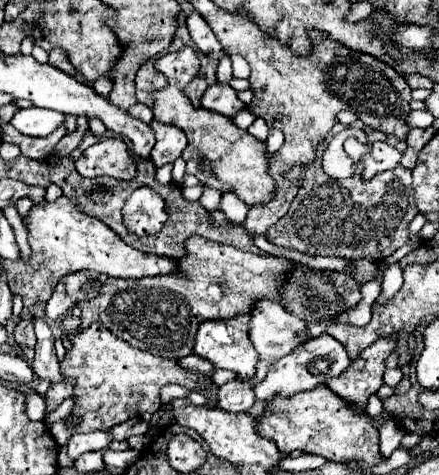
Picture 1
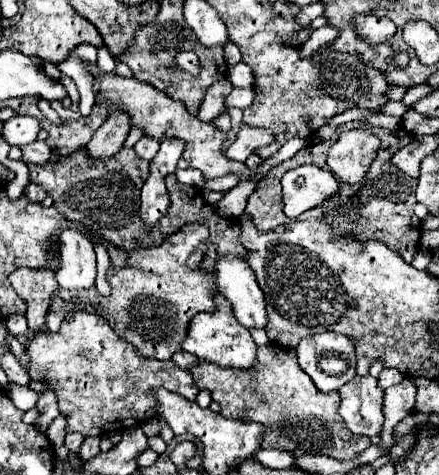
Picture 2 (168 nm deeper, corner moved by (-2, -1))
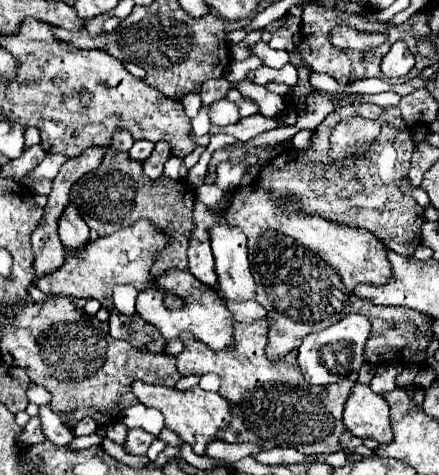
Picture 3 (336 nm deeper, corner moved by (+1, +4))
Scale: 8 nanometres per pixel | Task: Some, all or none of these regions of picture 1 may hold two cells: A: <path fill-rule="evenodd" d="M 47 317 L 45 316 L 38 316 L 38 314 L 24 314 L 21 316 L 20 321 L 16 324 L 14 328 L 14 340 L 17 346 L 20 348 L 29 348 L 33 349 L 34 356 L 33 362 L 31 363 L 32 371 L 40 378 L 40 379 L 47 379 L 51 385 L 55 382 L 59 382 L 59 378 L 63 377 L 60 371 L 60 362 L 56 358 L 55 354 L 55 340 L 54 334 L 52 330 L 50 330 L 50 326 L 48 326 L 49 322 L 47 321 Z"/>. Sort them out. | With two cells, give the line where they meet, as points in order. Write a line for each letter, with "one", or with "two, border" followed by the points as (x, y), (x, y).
A: two, border (33, 316), (32, 323), (36, 338), (33, 349)

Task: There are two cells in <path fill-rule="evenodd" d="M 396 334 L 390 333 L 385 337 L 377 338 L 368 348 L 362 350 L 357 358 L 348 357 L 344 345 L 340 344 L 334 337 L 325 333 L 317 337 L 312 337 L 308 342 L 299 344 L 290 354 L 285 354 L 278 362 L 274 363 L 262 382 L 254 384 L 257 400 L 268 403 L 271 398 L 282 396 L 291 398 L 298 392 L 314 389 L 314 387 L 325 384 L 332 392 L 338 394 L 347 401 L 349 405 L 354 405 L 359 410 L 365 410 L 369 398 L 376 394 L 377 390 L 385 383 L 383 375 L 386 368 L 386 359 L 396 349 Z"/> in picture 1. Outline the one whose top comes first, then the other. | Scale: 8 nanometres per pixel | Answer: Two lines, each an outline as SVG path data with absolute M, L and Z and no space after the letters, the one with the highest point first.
M325 333L317 337L312 337L308 342L299 344L298 347L290 354L285 354L278 362L274 363L268 374L262 382L254 384L257 400L268 403L271 398L282 396L283 398L291 398L292 395L298 392L314 389L314 387L329 381L330 378L338 377L342 374L348 365L351 358L348 357L344 345L340 344L334 337Z
M396 334L377 338L357 358L351 359L348 368L338 377L330 378L325 385L359 410L365 410L369 398L385 383L383 375L386 359L396 349Z

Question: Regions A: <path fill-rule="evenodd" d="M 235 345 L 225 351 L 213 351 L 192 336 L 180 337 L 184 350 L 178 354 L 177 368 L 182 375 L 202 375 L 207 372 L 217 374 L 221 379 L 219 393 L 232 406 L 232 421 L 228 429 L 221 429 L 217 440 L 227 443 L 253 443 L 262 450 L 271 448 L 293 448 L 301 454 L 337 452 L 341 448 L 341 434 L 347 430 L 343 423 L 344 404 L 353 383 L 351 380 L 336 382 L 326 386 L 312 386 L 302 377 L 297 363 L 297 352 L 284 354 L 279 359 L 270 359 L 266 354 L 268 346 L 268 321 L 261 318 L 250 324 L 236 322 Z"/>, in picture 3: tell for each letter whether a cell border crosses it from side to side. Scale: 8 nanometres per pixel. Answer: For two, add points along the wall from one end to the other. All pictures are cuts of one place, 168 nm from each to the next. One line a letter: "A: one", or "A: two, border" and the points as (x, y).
A: one

